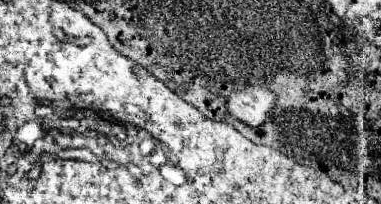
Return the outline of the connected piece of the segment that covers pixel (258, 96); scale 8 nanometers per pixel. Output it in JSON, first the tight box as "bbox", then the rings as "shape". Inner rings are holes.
{"bbox":[228,86,276,128],"shape":[[[252,86],[252,88],[246,88],[244,92],[232,94],[228,98],[228,110],[232,112],[234,118],[256,128],[270,118],[274,100],[276,100],[276,96],[270,90]]]}

